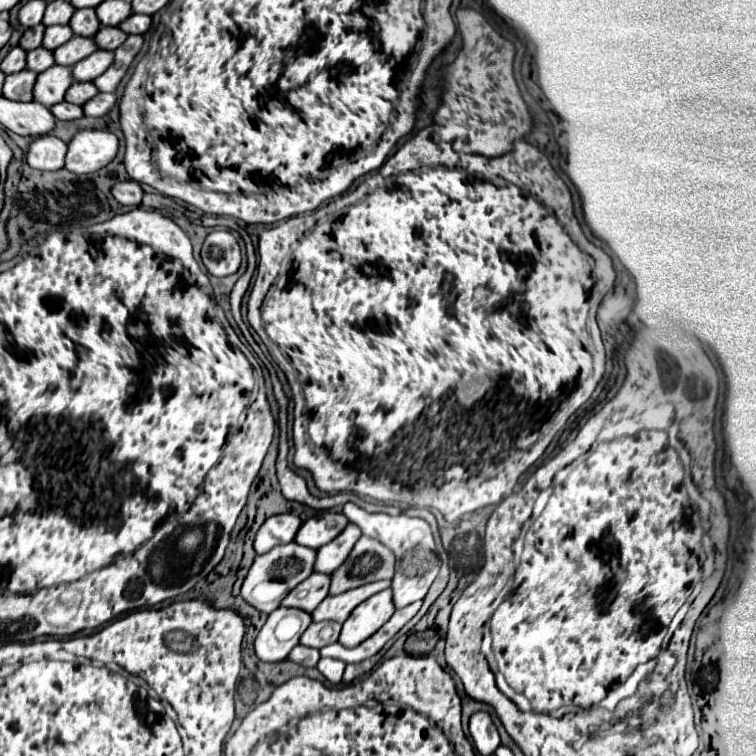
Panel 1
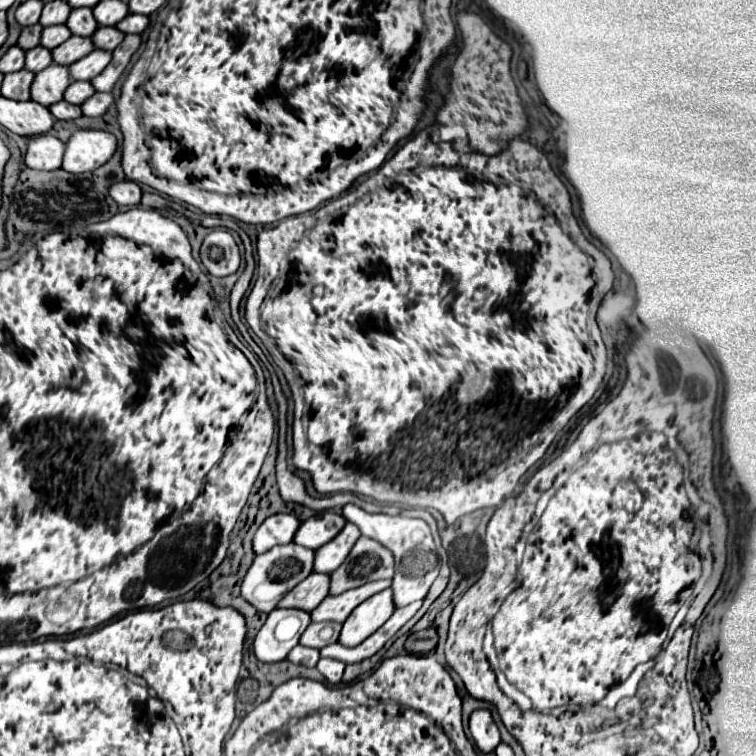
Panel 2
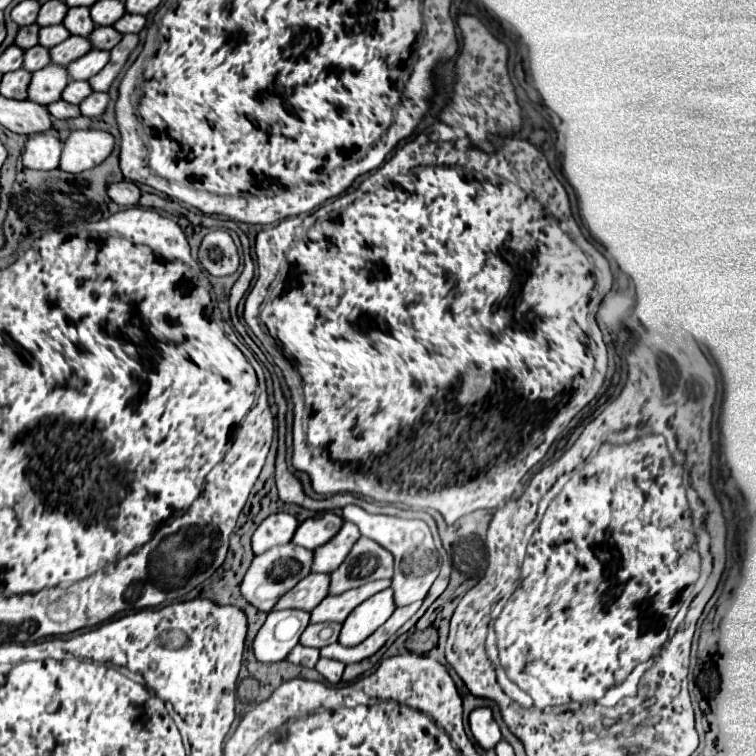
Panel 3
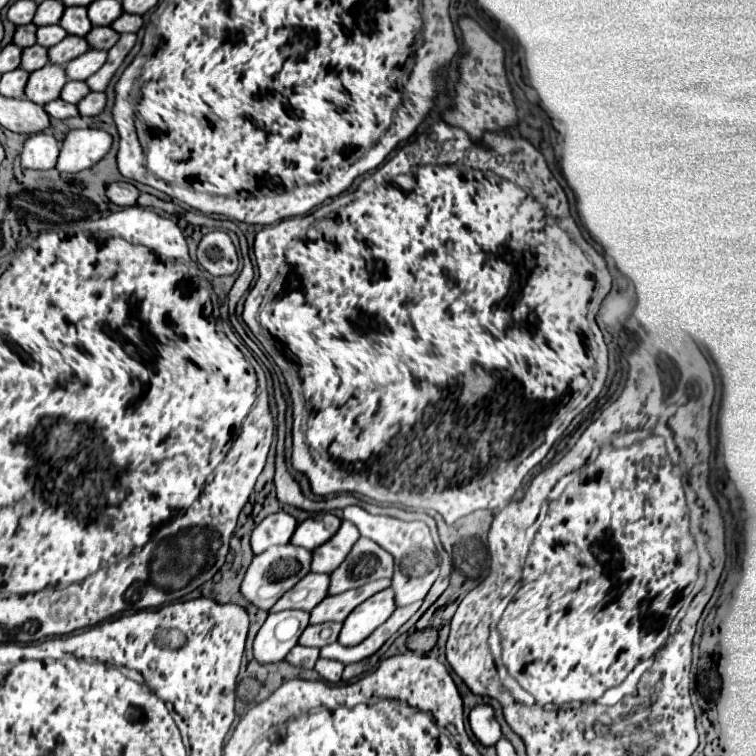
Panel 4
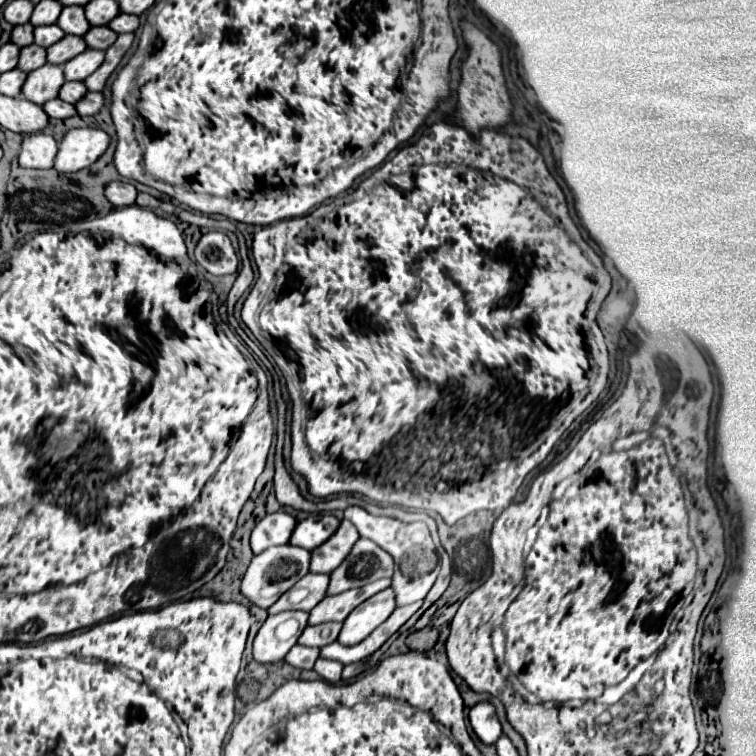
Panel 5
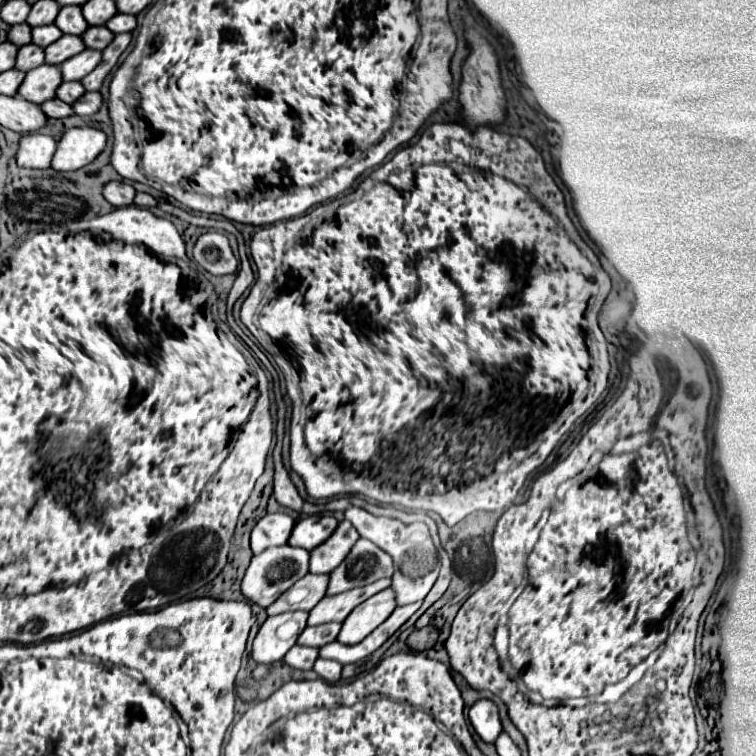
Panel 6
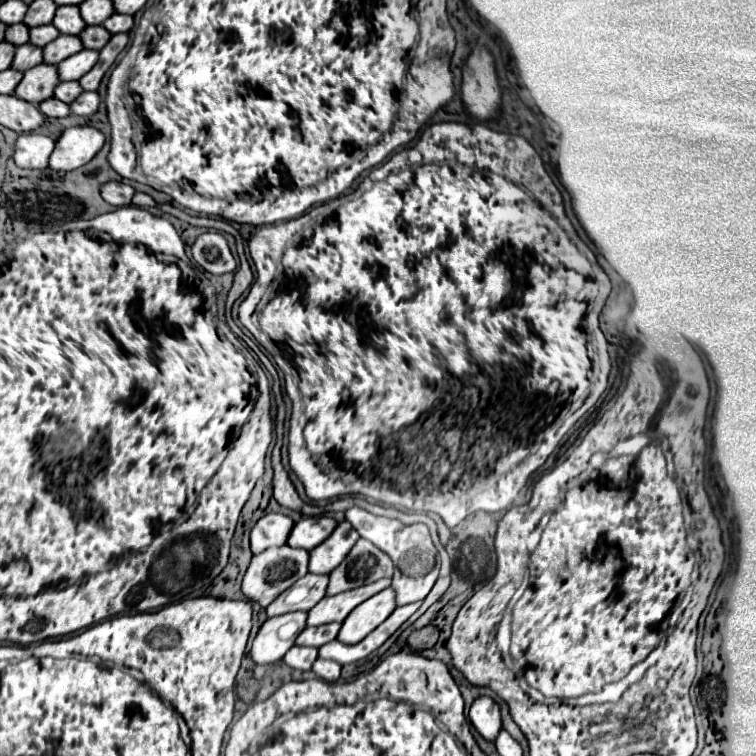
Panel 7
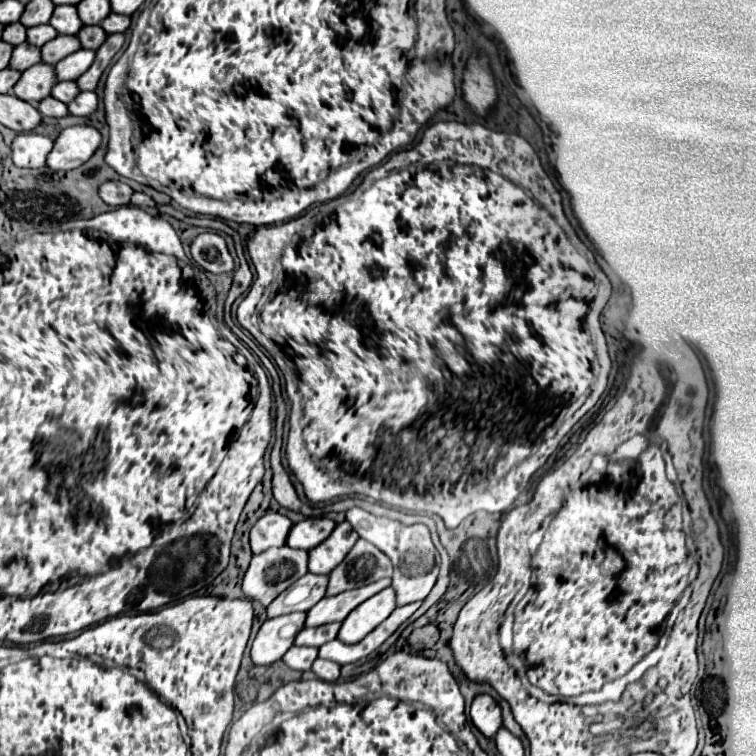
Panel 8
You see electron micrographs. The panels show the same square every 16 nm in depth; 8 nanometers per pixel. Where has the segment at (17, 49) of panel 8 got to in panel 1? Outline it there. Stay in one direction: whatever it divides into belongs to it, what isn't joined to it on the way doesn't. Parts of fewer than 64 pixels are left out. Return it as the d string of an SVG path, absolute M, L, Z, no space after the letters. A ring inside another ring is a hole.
M34 48L26 54L26 68L28 70L34 70L34 72L42 72L44 68L50 68L54 64L54 58L52 58L52 52L46 50L46 48Z

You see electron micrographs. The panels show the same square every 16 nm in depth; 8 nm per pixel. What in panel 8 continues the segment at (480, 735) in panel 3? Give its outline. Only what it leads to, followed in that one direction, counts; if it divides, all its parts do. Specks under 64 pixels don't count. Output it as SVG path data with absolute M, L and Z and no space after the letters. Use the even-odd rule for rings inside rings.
M482 694L482 696L476 696L472 700L472 706L470 706L470 718L474 722L474 726L488 738L494 738L496 734L496 728L500 728L502 724L502 714L500 714L500 704L488 696L488 694Z

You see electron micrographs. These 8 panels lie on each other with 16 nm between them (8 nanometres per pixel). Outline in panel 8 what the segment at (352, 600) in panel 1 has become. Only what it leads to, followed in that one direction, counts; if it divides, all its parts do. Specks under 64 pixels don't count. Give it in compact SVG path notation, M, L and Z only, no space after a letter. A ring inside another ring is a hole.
M384 578L384 580L372 582L368 586L360 586L360 588L348 590L344 594L336 594L332 598L324 596L316 606L312 606L308 610L306 626L312 628L312 626L330 624L330 622L342 622L358 604L362 604L364 600L368 600L376 592L384 590L386 586L390 586L390 578Z

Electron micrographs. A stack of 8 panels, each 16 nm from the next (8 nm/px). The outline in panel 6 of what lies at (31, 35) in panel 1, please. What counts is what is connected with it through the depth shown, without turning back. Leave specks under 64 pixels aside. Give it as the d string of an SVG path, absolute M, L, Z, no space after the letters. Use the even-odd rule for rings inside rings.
M14 24L8 30L8 40L16 46L24 46L30 42L30 26L28 24Z

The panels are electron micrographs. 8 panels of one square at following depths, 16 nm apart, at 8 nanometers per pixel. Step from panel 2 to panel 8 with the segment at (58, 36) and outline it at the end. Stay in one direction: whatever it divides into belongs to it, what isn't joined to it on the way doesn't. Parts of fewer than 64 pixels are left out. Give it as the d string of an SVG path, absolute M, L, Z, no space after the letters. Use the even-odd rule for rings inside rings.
M30 26L26 28L26 42L28 44L34 44L34 46L40 46L48 40L52 40L52 36L58 36L56 30L52 26Z

